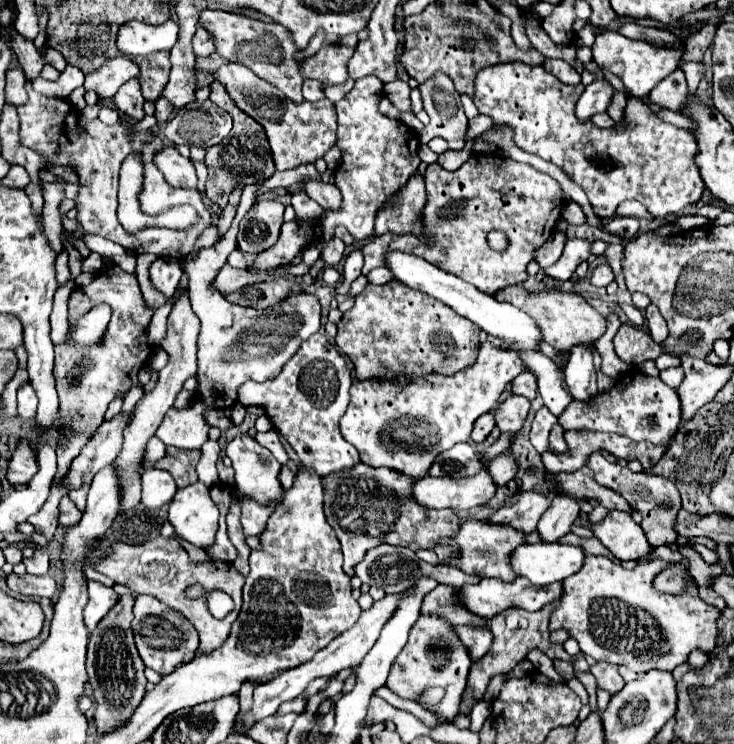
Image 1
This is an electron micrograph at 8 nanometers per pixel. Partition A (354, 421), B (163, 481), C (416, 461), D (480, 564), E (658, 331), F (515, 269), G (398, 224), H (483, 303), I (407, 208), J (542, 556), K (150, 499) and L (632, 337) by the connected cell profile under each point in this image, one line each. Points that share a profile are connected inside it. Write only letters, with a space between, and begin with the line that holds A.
A C
B K
D
E
F
G I
H
J
L

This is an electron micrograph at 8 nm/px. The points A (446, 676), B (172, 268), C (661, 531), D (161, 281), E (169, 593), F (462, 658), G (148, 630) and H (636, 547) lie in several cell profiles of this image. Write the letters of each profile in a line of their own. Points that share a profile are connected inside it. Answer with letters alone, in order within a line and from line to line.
A F
B D
C
E
G
H

